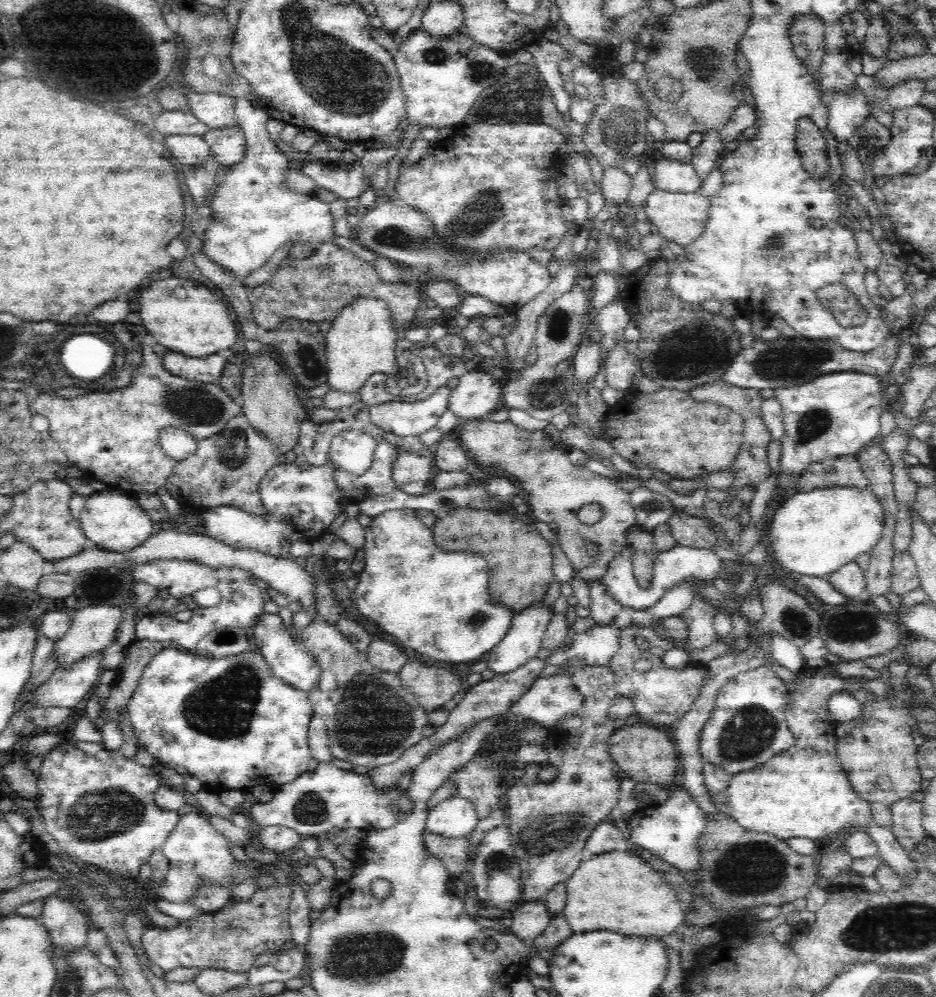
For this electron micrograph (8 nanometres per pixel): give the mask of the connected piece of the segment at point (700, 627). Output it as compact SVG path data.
M694 598L690 608L683 614L688 634L682 646L688 650L702 650L712 642L718 641L714 630L714 617L717 608L706 599Z

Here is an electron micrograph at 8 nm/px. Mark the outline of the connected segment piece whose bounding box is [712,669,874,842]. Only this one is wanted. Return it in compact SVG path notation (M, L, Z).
M802 669L796 672L798 680L781 683L789 694L789 702L784 708L784 718L790 732L794 735L794 744L792 744L794 748L790 746L780 754L772 756L770 760L758 764L756 768L735 774L731 777L728 788L712 797L712 804L717 810L730 814L742 828L752 832L769 832L786 841L793 838L805 838L822 842L822 838L830 838L836 832L849 829L866 831L869 824L874 821L870 802L858 796L842 768L841 760L837 755L837 744L840 738L835 733L839 721L833 718L828 707L830 698L844 691L842 677L828 673L822 678L818 676L819 674L802 672Z

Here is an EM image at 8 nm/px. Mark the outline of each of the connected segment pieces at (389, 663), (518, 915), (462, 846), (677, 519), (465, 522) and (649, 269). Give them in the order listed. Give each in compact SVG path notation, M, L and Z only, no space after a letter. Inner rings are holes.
M372 635L367 647L367 657L376 668L388 672L399 672L409 661L406 652L401 651L394 643L380 638L378 635Z
M544 900L526 901L512 916L512 934L529 943L536 939L550 923L550 911Z
M426 832L422 836L424 847L430 855L438 857L446 867L448 875L459 877L468 867L468 839L447 839L446 837Z
M676 509L668 523L678 546L712 549L712 546L718 542L718 537L708 523L691 516L684 510Z
M454 508L437 518L431 529L434 542L441 550L464 550L486 559L492 600L511 608L515 614L528 604L540 602L548 584L555 580L552 543L532 525L516 519L506 510L494 512L482 508Z
M668 260L649 261L628 276L627 289L622 294L622 301L627 305L631 321L639 330L637 354L641 359L643 374L654 380L662 389L689 392L706 383L718 381L734 360L740 348L740 333L734 329L732 321L723 315L706 311L703 305L690 304L676 298L668 288Z

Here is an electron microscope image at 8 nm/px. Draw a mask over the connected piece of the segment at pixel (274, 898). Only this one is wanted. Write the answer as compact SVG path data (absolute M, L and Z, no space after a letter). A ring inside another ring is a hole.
M274 884L263 890L256 889L256 893L248 903L228 902L222 910L202 914L198 920L182 922L172 928L164 930L147 927L142 936L143 961L152 963L168 973L177 968L219 969L229 972L247 972L258 956L268 952L279 952L290 945L291 933L289 926L289 904L291 890L285 886Z

